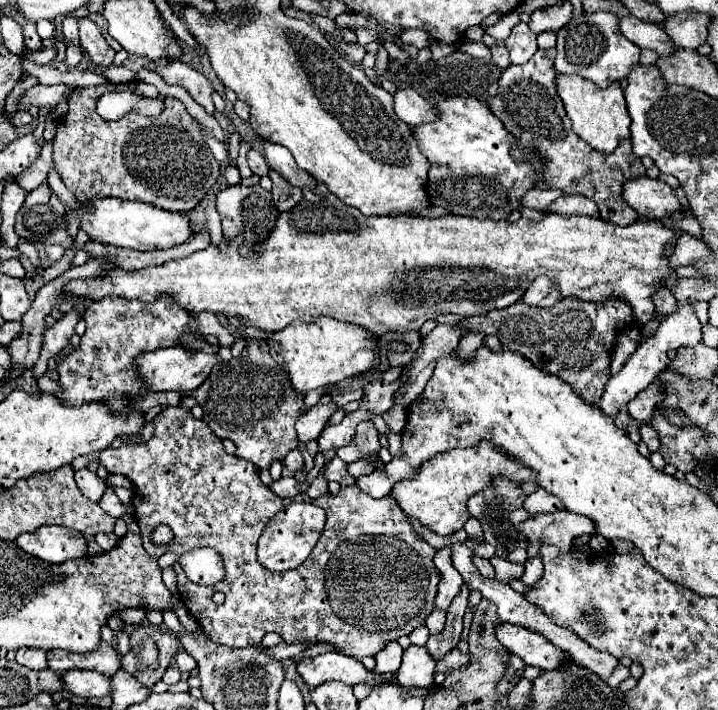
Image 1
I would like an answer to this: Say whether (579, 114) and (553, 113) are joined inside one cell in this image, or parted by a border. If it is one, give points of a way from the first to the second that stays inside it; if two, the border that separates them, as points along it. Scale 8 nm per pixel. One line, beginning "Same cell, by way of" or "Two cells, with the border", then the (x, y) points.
Two cells, with the border (556, 74), (557, 93), (572, 123), (573, 131), (585, 143), (588, 143), (594, 150), (612, 153), (623, 139), (630, 139)

